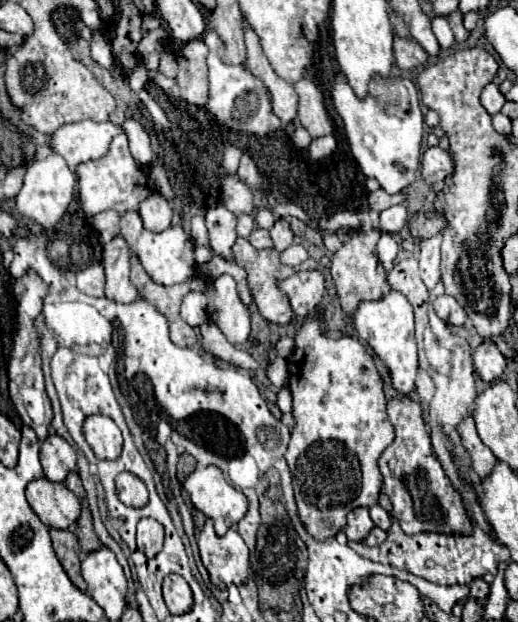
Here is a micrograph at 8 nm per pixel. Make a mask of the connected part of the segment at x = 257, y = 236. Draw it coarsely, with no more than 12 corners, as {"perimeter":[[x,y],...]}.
{"perimeter":[[260,227],[250,233],[250,241],[256,249],[272,247],[266,229]]}

